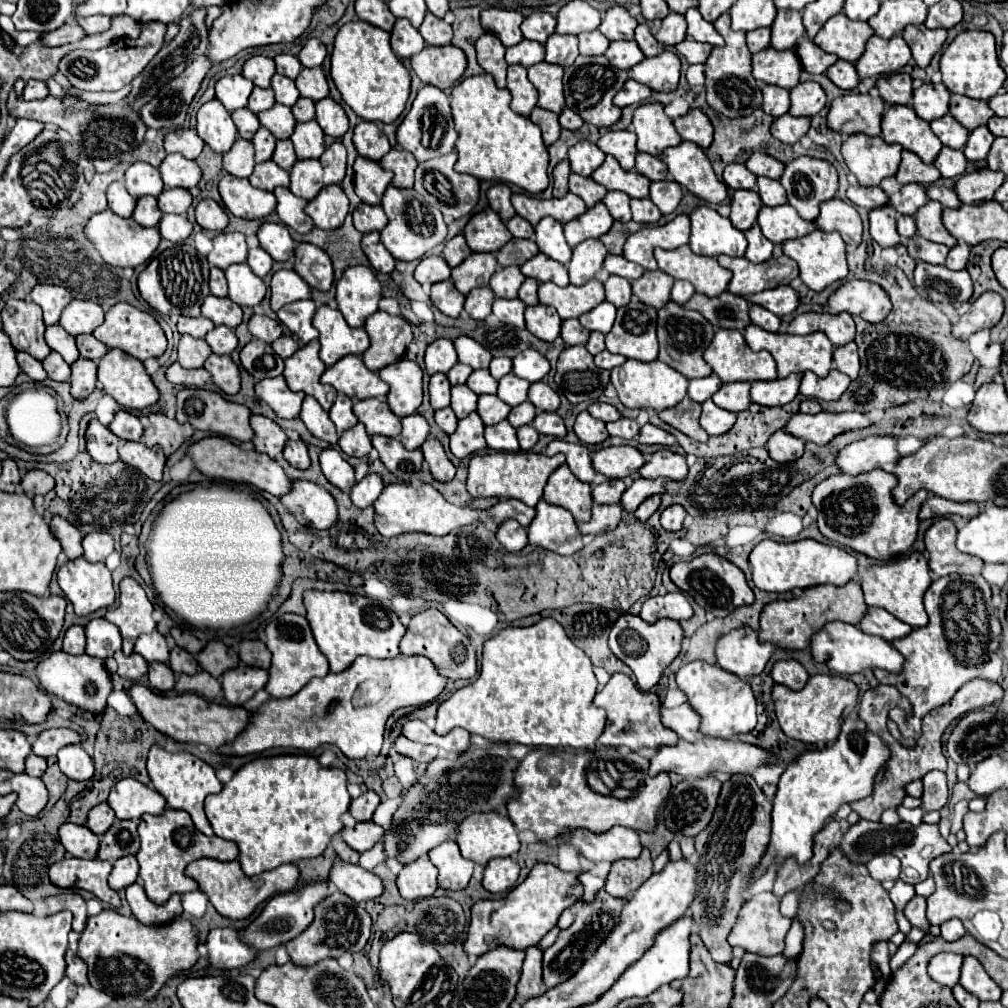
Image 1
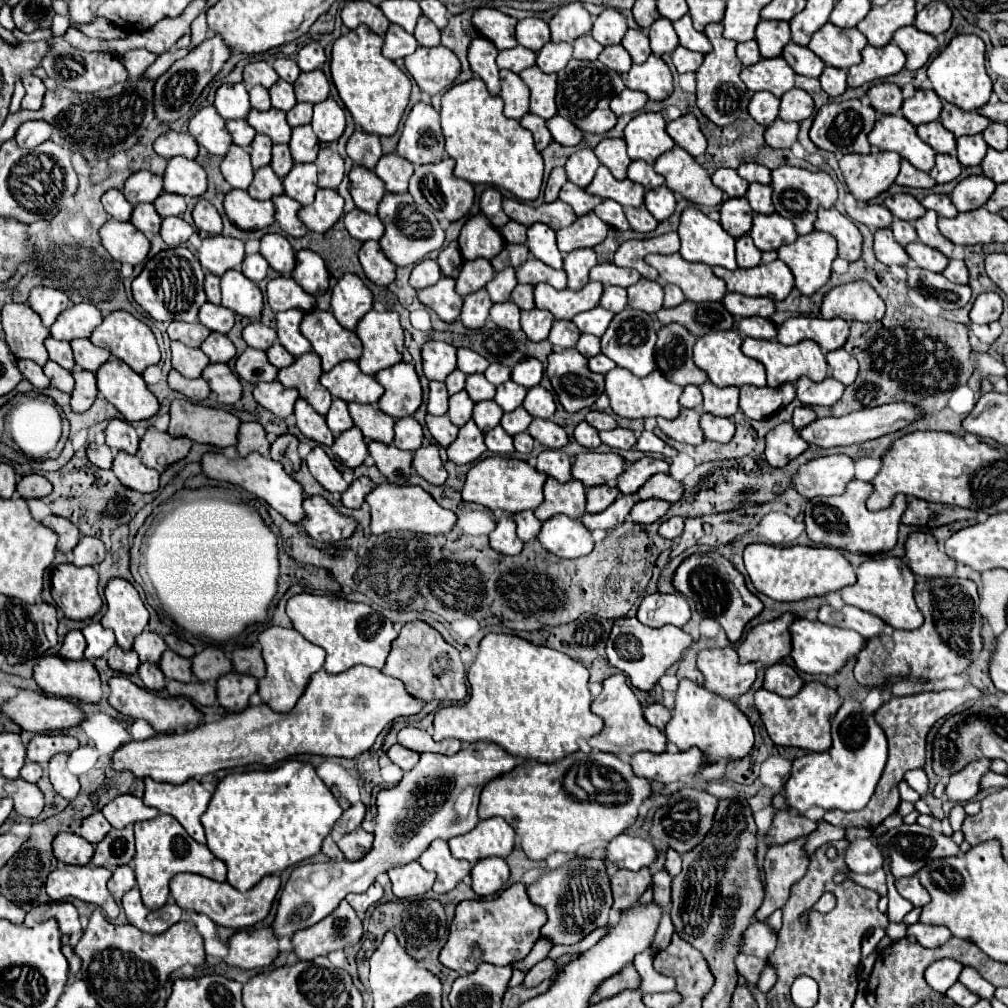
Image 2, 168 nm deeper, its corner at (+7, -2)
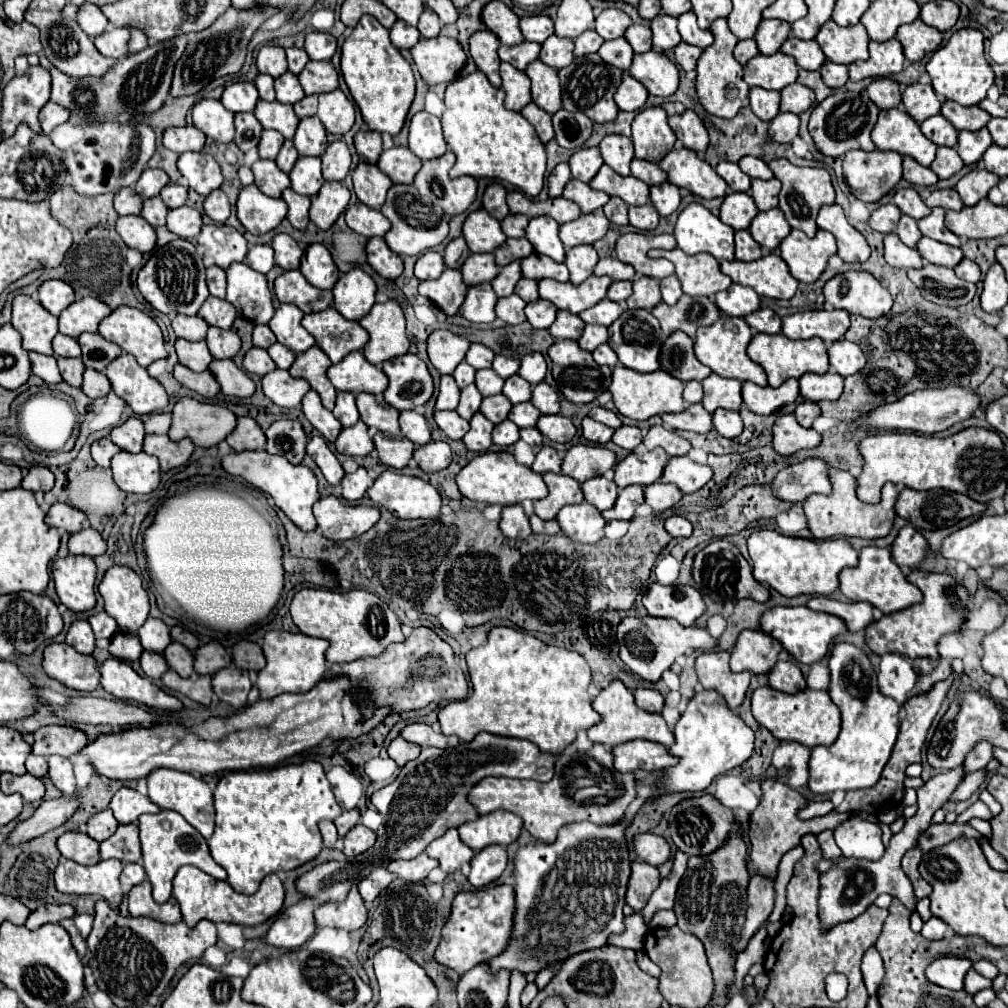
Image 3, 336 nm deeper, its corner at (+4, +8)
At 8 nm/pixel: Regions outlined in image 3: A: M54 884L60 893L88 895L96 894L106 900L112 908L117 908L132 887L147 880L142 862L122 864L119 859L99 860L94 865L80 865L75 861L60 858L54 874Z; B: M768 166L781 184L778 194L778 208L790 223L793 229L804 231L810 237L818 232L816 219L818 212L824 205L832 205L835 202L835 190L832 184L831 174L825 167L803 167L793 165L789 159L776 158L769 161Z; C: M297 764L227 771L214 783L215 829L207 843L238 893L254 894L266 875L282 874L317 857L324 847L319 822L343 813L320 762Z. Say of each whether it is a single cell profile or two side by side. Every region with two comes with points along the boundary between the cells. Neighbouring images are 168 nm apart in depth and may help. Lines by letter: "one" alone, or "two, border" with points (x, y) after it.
A: two, border (124, 864), (118, 875), (118, 880), (125, 894)
B: one
C: one

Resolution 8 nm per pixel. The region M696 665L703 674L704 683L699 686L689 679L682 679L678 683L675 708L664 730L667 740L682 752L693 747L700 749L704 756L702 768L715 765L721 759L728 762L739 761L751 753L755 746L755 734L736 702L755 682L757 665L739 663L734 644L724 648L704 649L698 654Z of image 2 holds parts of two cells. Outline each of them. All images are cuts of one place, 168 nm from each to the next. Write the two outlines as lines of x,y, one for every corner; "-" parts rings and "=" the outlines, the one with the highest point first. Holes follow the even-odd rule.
736,646
708,648
698,654
697,669
703,674
705,689
728,701
737,702
756,679
756,664
739,663
=
682,679
678,683
675,708
664,733
679,751
684,752
693,747
700,749
704,756
702,768
715,765
721,759
728,762
739,761
747,757
755,746
754,729
736,702
719,697
705,689
705,686
696,685
696,682
689,679

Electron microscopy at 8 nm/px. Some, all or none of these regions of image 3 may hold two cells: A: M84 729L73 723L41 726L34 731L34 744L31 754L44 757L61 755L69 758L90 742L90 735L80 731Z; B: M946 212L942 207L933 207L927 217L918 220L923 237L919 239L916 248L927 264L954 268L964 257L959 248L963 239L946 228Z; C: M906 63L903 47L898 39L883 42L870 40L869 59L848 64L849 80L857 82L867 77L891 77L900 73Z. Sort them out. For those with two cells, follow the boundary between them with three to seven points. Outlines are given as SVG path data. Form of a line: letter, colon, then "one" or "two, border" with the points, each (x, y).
A: one
B: two, border (923, 236), (929, 236), (951, 246), (958, 247)
C: one

